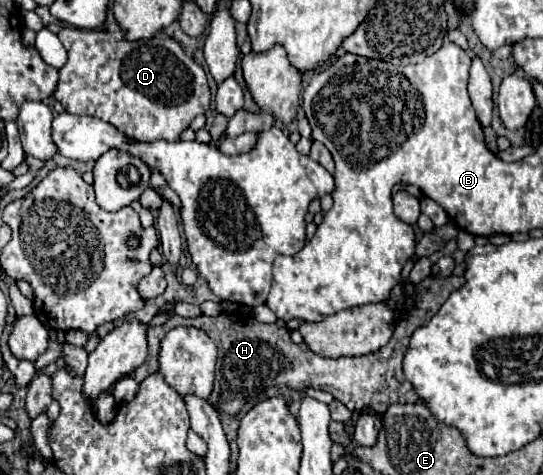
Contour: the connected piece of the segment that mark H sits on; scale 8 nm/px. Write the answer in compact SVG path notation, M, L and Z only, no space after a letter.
M428 275L424 281L418 283L418 309L396 327L394 337L386 347L376 353L362 355L362 357L340 357L328 359L312 353L304 343L296 345L290 341L290 333L276 323L260 323L252 315L242 313L220 313L216 317L200 315L198 319L184 319L174 315L166 325L150 327L148 329L148 359L134 371L136 381L144 381L148 375L156 373L158 365L158 351L160 341L164 335L174 329L176 325L192 325L208 333L208 337L218 345L218 363L222 365L222 383L214 383L214 391L210 395L210 403L216 409L234 415L242 409L244 401L250 395L258 395L270 385L286 385L292 389L306 389L308 385L332 393L338 401L342 401L352 413L360 413L366 407L376 409L378 413L386 413L386 409L394 403L418 403L420 397L416 391L410 395L410 381L404 377L402 361L408 349L408 341L418 327L424 327L440 309L440 305L450 297L452 291L464 285L464 277L432 277Z

